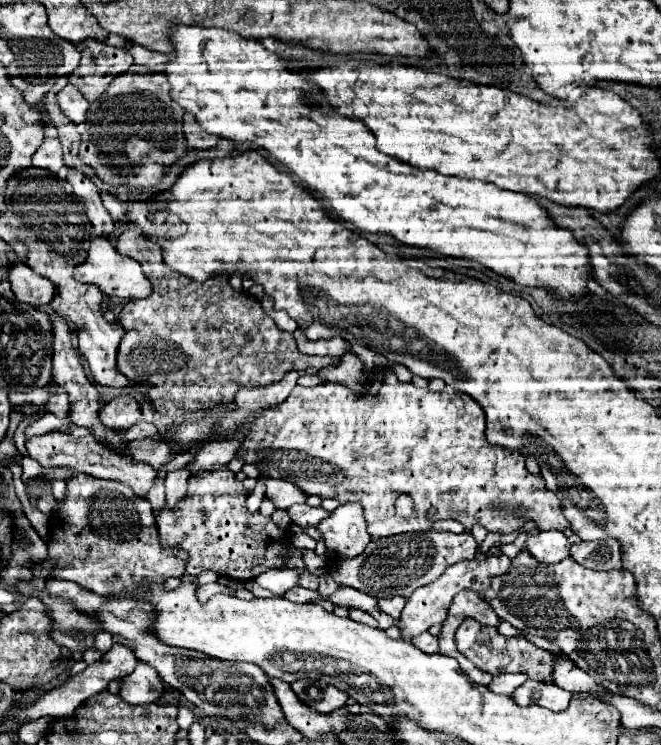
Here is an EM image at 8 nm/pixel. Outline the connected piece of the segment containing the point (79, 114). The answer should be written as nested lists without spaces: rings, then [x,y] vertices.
[[[72,84],[64,86],[58,94],[56,100],[60,104],[60,110],[74,122],[80,124],[86,118],[86,110],[88,110],[88,100],[84,98]]]

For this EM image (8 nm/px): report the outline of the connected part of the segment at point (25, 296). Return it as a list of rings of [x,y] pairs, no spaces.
[[[10,262],[10,266],[6,270],[8,270],[8,280],[12,284],[12,292],[18,300],[32,304],[36,308],[46,306],[52,300],[52,296],[56,292],[54,284],[50,284],[50,280],[32,272],[26,264]]]

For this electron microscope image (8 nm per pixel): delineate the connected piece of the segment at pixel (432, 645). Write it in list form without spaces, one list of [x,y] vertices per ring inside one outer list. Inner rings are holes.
[[[424,632],[422,636],[414,638],[412,644],[414,644],[416,648],[420,648],[422,652],[426,652],[426,654],[434,654],[434,652],[438,652],[438,640],[436,640],[430,632]]]

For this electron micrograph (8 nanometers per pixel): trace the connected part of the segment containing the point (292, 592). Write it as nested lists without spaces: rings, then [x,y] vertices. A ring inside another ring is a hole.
[[[300,586],[290,588],[284,596],[286,596],[288,600],[292,600],[292,602],[312,602],[312,600],[316,600],[316,598],[322,598],[318,592],[310,592],[310,590],[300,588]]]

